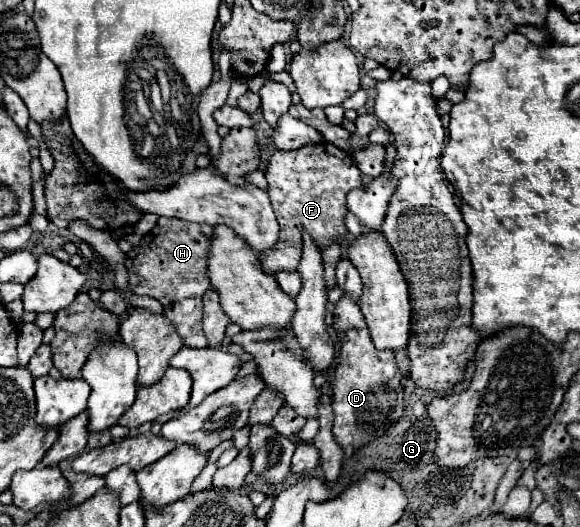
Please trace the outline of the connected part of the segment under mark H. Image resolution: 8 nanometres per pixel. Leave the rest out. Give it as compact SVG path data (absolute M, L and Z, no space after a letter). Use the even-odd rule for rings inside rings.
M160 218L156 226L126 254L126 270L130 286L140 296L152 296L164 304L164 312L188 348L208 348L202 332L202 296L210 290L208 254L214 226L194 224L178 218ZM194 300L194 308L184 312L182 302Z

